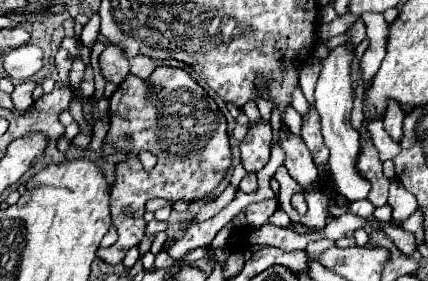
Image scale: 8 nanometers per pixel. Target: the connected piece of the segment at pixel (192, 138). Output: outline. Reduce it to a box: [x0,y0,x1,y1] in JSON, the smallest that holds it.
[97,66,231,264]

